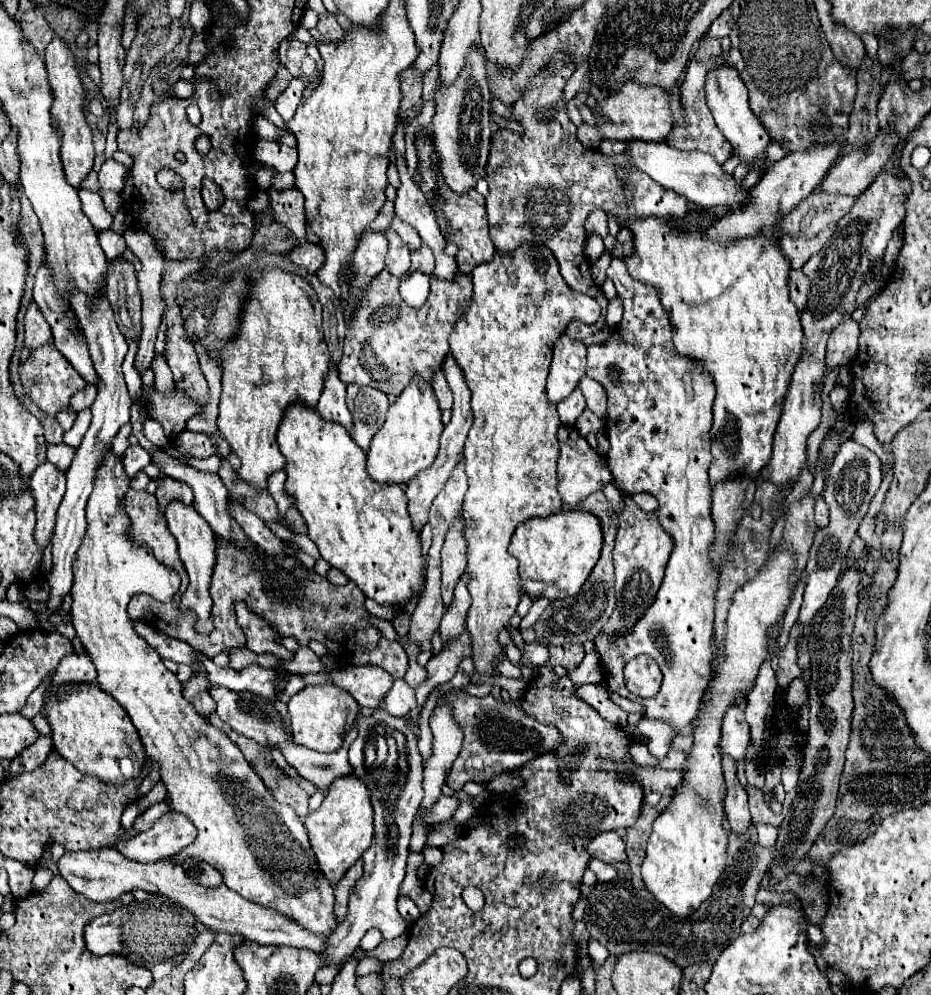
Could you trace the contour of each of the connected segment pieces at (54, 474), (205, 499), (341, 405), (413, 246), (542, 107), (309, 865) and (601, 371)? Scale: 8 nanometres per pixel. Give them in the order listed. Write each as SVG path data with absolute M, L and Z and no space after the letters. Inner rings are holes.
M45 460L29 478L29 486L35 494L35 510L37 510L37 528L35 540L41 548L53 538L53 524L57 508L65 494L65 472L57 470L49 460Z
M157 450L157 452L153 454L153 464L157 464L163 474L167 474L167 476L171 476L171 478L175 478L175 480L181 480L181 482L185 482L185 484L189 484L189 486L193 488L193 494L195 494L193 506L195 506L195 510L209 522L209 526L213 528L213 532L215 532L217 536L229 538L229 540L233 540L235 544L239 544L239 546L243 546L243 548L249 548L249 550L255 550L255 548L257 548L257 546L245 536L245 532L241 530L241 526L227 514L229 492L227 492L227 488L223 486L223 482L221 482L221 478L219 478L217 474L199 472L199 470L195 470L195 468L191 468L191 466L185 466L185 464L181 464L179 460L171 458L171 456L169 456L167 452L163 452L163 450Z
M329 362L329 370L325 376L327 376L325 378L325 390L323 390L315 410L325 420L339 422L341 426L345 426L349 430L351 416L349 416L349 410L345 404L345 384L339 380L339 372L337 372L335 362Z
M393 218L393 220L391 220L391 228L401 236L403 244L405 244L411 252L417 250L417 248L421 248L421 238L419 238L419 234L417 234L409 224L405 224L405 222L399 220L399 218Z
M553 56L553 64L549 68L551 76L535 78L529 88L525 88L525 96L517 100L513 106L515 116L519 116L519 124L525 128L525 136L517 136L515 132L500 128L491 140L487 182L487 216L489 216L489 232L495 248L499 252L511 254L525 240L543 240L551 252L555 254L561 274L569 288L577 292L585 292L595 298L601 306L601 318L591 324L572 321L565 332L577 340L583 340L605 324L607 300L603 292L593 284L591 276L581 276L581 266L585 264L583 244L585 244L585 218L591 210L601 208L605 212L613 212L621 222L635 216L683 216L687 214L687 200L677 192L659 186L647 174L639 170L629 172L629 182L623 182L615 176L615 162L625 164L625 156L617 154L613 158L605 158L599 150L585 148L575 138L575 126L567 116L567 104L563 102L563 88L569 76L573 74L573 64L569 64L567 56Z
M109 448L95 472L93 492L85 506L87 532L73 562L73 628L87 654L93 658L93 664L97 668L97 684L107 694L111 694L129 714L139 732L141 744L145 746L147 758L159 764L159 774L169 790L169 802L173 810L185 814L197 828L197 838L193 840L193 844L179 852L175 860L183 862L189 856L197 856L213 864L221 872L223 882L243 898L279 910L313 934L329 936L337 928L337 920L333 914L333 888L329 880L325 880L325 874L317 864L307 838L307 830L299 822L295 810L279 804L269 788L263 784L263 780L255 774L251 764L243 758L241 750L231 742L231 738L195 712L193 704L183 698L183 686L177 676L163 666L157 650L151 648L133 630L131 618L127 614L131 596L143 592L165 602L179 590L181 578L171 568L159 564L149 548L145 548L143 544L135 544L129 538L131 520L125 512L125 494L129 490L129 482L131 478L123 468L121 456L113 454L113 450Z
M617 258L611 260L607 276L613 280L625 306L623 320L615 330L617 342L607 342L607 348L587 348L587 376L601 382L609 396L605 432L611 450L607 454L607 468L619 490L627 494L649 492L659 500L661 506L655 514L673 536L675 548L649 610L645 610L629 632L617 638L601 632L595 636L595 644L607 686L623 698L643 704L647 718L669 722L681 732L699 712L715 658L713 610L719 572L709 556L715 540L715 524L711 518L711 484L707 474L713 460L709 432L713 424L715 384L699 362L695 364L673 348L671 324L661 306L659 290L631 278L625 264ZM613 370L619 372L617 380L611 378ZM639 654L657 658L663 670L661 690L653 698L639 698L627 692L623 684L623 666Z

